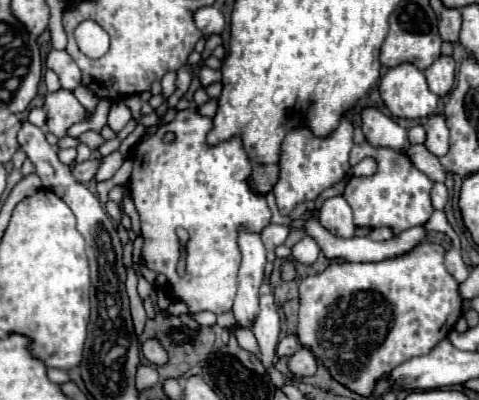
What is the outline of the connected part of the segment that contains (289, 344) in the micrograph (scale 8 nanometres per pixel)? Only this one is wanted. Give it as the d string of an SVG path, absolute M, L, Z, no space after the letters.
M285 336L279 344L277 344L277 356L279 358L285 358L285 356L293 356L293 352L297 350L297 340L295 336Z

